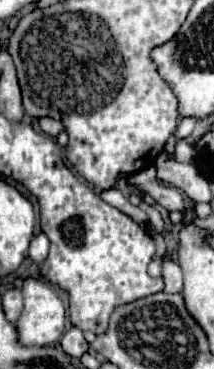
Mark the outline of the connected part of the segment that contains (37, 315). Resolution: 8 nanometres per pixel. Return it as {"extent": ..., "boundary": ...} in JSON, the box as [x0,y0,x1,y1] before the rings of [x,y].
{"extent":[16,278,64,346],"boundary":[[[28,278],[24,280],[24,310],[16,322],[16,332],[18,332],[18,342],[20,346],[48,346],[54,344],[62,334],[64,334],[64,304],[56,292],[56,288],[44,280]]]}

